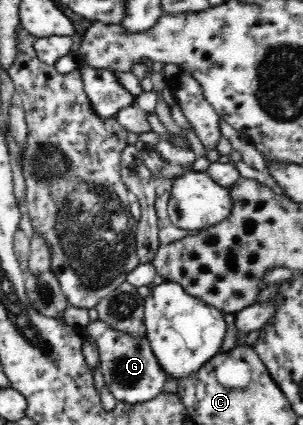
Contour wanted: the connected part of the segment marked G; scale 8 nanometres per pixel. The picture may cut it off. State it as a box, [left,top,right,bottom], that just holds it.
[83,319,168,404]

